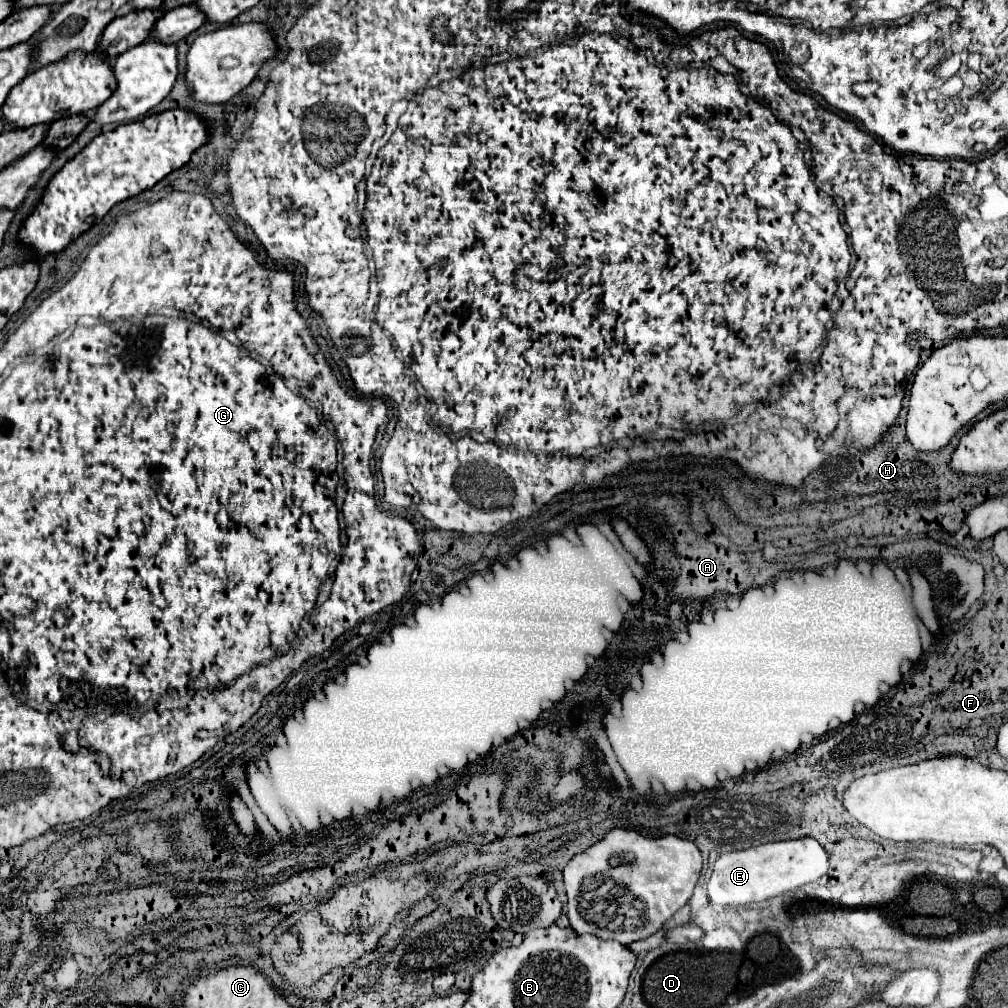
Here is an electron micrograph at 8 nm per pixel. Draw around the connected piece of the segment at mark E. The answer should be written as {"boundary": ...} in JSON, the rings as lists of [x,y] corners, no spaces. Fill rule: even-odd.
{"boundary":[[[812,837],[796,841],[778,841],[768,845],[758,845],[744,851],[724,853],[714,863],[712,877],[708,881],[708,897],[714,905],[750,905],[760,903],[800,885],[818,881],[828,873],[828,853]]]}

